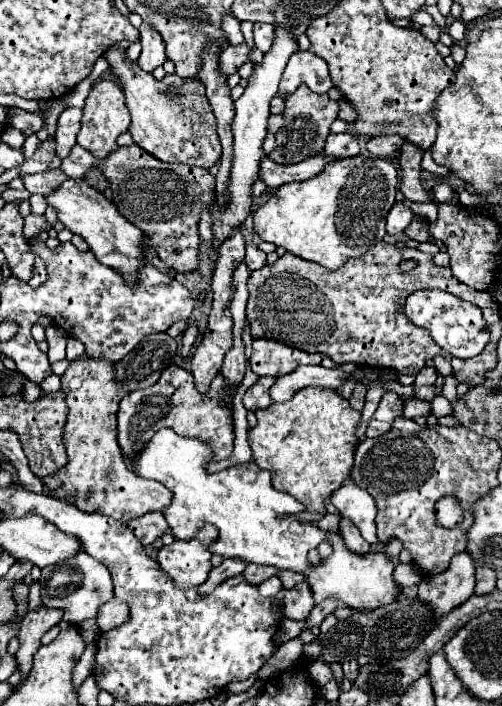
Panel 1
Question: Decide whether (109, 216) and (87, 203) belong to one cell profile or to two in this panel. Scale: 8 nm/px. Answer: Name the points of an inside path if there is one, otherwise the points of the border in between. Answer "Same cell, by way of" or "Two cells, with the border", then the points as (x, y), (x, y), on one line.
Same cell, by way of (99, 215)

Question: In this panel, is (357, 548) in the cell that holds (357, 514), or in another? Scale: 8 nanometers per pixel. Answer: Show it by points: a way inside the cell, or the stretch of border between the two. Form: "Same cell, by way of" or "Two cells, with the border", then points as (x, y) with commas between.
Two cells, with the border (341, 519), (349, 520), (349, 523), (352, 523), (353, 527), (356, 527), (357, 531), (361, 532), (364, 540), (367, 540), (373, 547)

